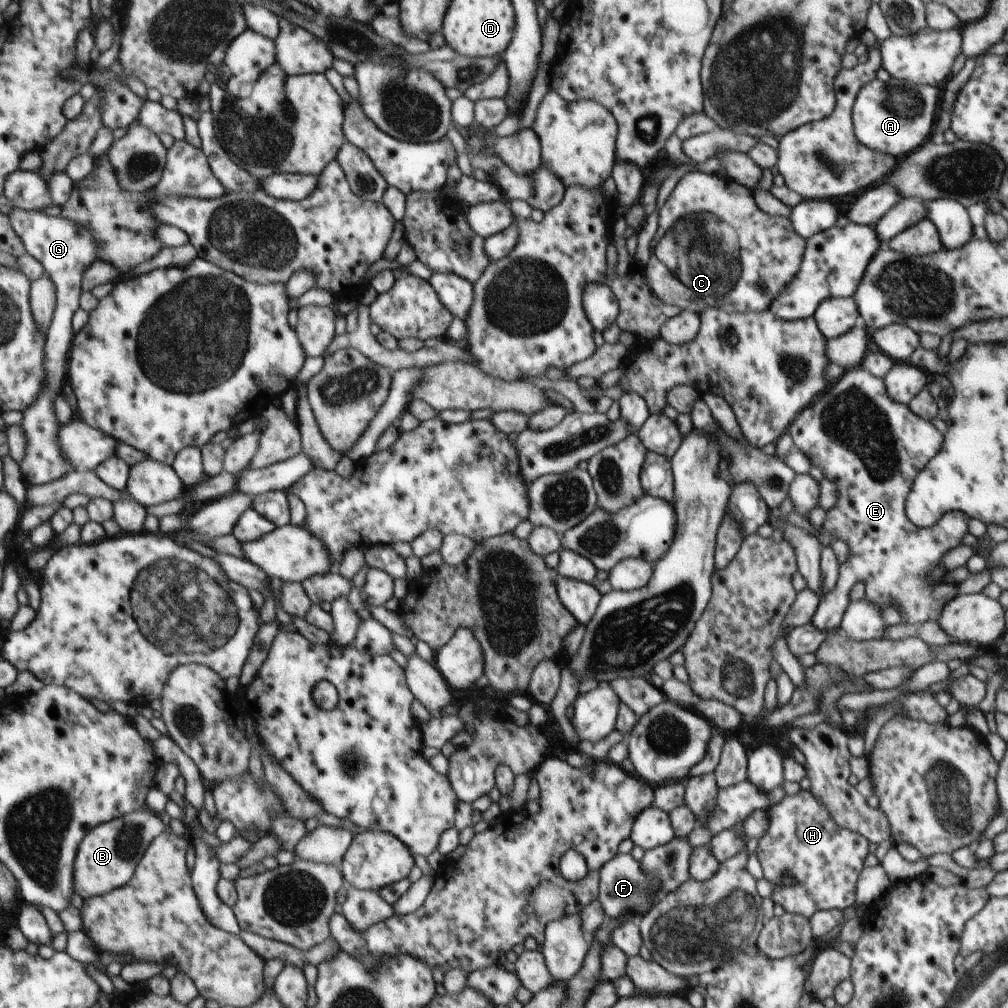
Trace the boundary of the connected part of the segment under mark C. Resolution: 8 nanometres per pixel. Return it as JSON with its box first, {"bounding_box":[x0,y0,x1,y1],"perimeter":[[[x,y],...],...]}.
{"bounding_box":[644,171,807,313],"perimeter":[[[693,171],[682,176],[660,210],[658,231],[650,245],[652,256],[647,266],[644,267],[644,274],[648,286],[658,298],[661,298],[666,303],[674,304],[674,306],[680,307],[684,311],[700,313],[708,307],[722,305],[723,308],[732,308],[734,312],[766,312],[770,308],[772,300],[776,300],[776,297],[781,294],[800,270],[806,243],[807,239],[794,230],[789,218],[770,215],[762,211],[754,201],[752,190],[747,186],[742,186],[739,182],[728,177],[716,176],[714,173]]]}

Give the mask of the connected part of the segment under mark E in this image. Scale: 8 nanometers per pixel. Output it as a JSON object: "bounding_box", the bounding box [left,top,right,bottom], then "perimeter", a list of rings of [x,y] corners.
{"bounding_box":[787,366,969,631],"perimeter":[[[861,366],[848,369],[844,372],[843,378],[837,382],[832,382],[828,389],[814,399],[812,404],[808,405],[804,412],[801,412],[796,418],[796,422],[787,428],[787,432],[792,437],[794,442],[793,447],[801,450],[809,459],[814,467],[818,467],[825,476],[826,479],[830,479],[836,482],[839,490],[839,500],[836,501],[836,506],[831,508],[826,515],[824,521],[824,531],[819,532],[819,541],[822,547],[830,547],[832,540],[842,540],[846,542],[849,548],[848,559],[844,563],[839,563],[839,582],[836,586],[824,597],[821,597],[818,608],[813,614],[811,622],[823,631],[831,631],[836,627],[841,626],[843,614],[845,613],[846,604],[849,600],[849,591],[857,583],[861,582],[865,586],[865,598],[874,605],[880,607],[893,606],[899,611],[904,623],[923,623],[926,621],[937,622],[941,615],[942,609],[947,602],[950,602],[956,595],[959,594],[959,584],[949,583],[943,581],[945,576],[948,574],[946,569],[943,569],[940,564],[941,557],[952,549],[962,545],[962,538],[968,534],[968,521],[969,516],[965,515],[962,511],[950,511],[944,516],[940,517],[936,524],[929,527],[917,527],[912,521],[909,520],[905,513],[905,500],[908,494],[910,494],[914,479],[920,474],[920,471],[930,462],[933,456],[938,454],[938,451],[942,448],[943,435],[934,427],[934,425],[922,417],[919,417],[916,413],[913,413],[908,405],[897,403],[893,401],[887,393],[885,382],[883,378],[874,376],[871,372],[866,372]]]}

